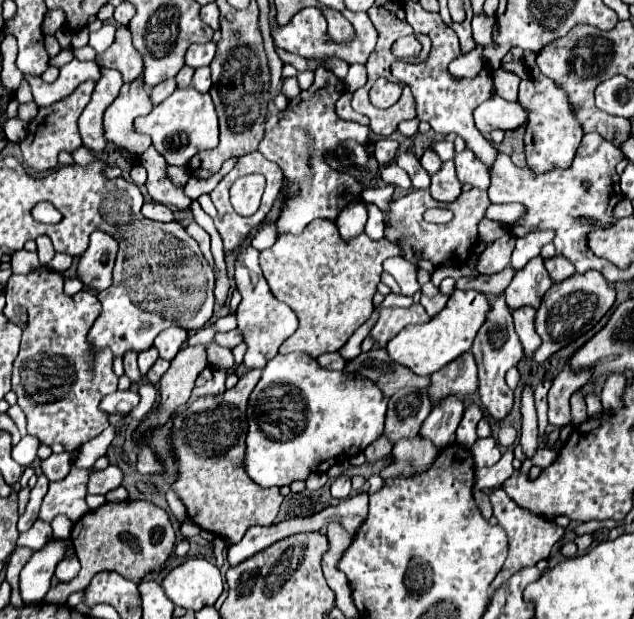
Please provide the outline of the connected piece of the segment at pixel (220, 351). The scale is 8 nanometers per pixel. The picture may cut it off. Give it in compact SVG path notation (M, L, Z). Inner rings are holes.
M210 343L208 345L208 355L210 355L210 365L222 365L226 369L230 369L234 365L234 357L232 351L226 347L220 347L218 343Z

